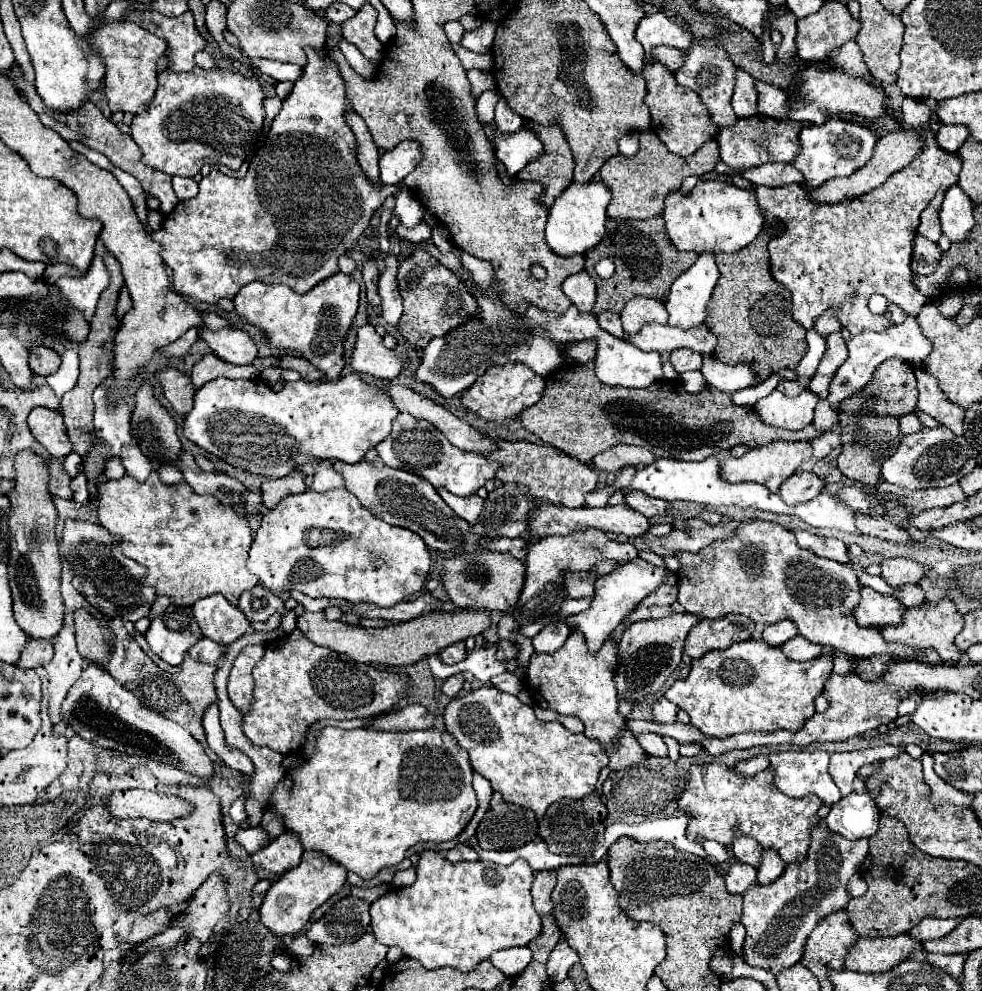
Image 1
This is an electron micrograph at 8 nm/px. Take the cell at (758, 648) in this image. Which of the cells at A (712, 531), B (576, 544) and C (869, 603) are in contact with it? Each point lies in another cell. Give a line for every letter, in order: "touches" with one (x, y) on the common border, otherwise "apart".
A: apart
B: apart
C: apart

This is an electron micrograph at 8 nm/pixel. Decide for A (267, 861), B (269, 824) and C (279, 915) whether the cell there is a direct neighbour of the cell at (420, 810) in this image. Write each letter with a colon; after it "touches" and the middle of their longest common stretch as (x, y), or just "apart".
A: touches (298, 838)
B: touches (278, 817)
C: touches (334, 861)

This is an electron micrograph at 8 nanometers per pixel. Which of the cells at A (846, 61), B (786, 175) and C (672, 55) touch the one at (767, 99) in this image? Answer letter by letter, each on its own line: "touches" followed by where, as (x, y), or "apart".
A: touches (787, 106)
B: apart
C: apart

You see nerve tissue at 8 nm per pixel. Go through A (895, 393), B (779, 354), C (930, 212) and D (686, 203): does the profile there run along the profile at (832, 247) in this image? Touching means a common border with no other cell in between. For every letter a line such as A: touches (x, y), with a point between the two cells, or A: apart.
A: apart
B: touches (783, 288)
C: touches (925, 208)
D: touches (758, 202)

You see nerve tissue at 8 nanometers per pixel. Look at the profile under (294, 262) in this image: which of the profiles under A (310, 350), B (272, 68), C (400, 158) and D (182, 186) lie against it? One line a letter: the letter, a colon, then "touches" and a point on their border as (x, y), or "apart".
A: touches (284, 284)
B: touches (300, 76)
C: touches (389, 185)
D: touches (193, 197)

